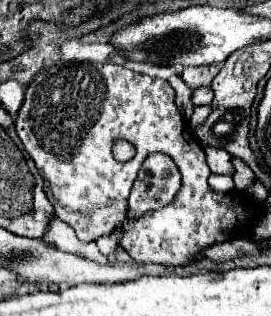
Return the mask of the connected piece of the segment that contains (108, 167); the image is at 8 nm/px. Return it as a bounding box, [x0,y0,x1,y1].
[16,62,252,268]

